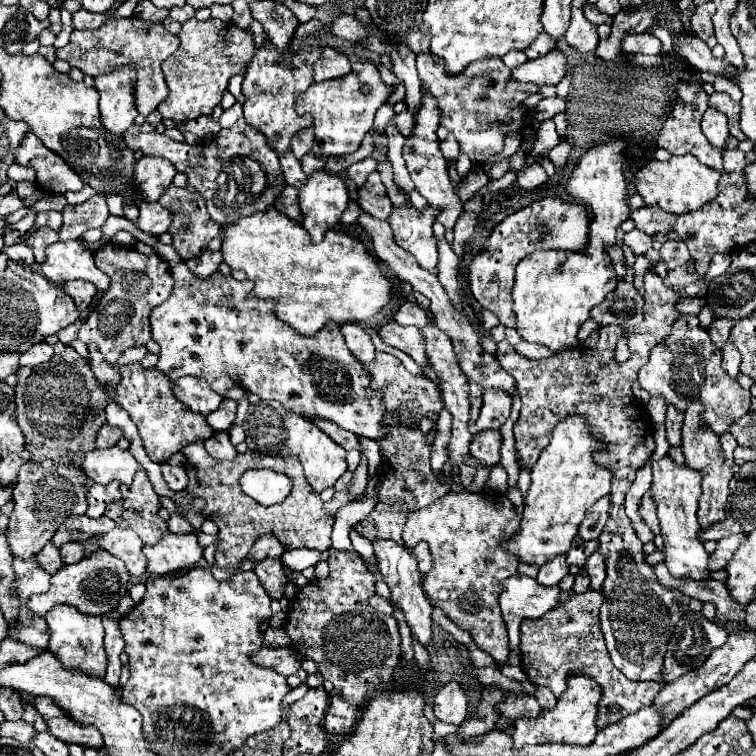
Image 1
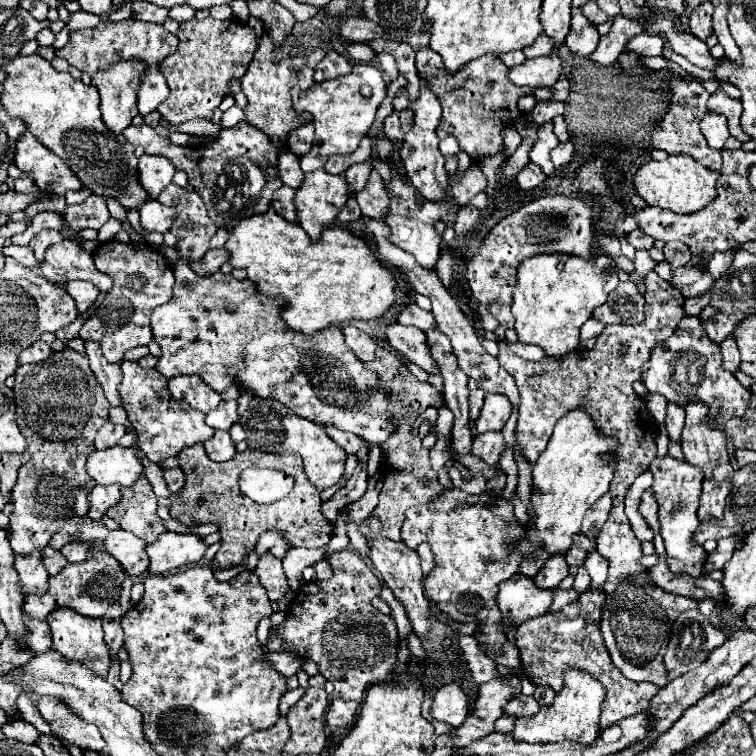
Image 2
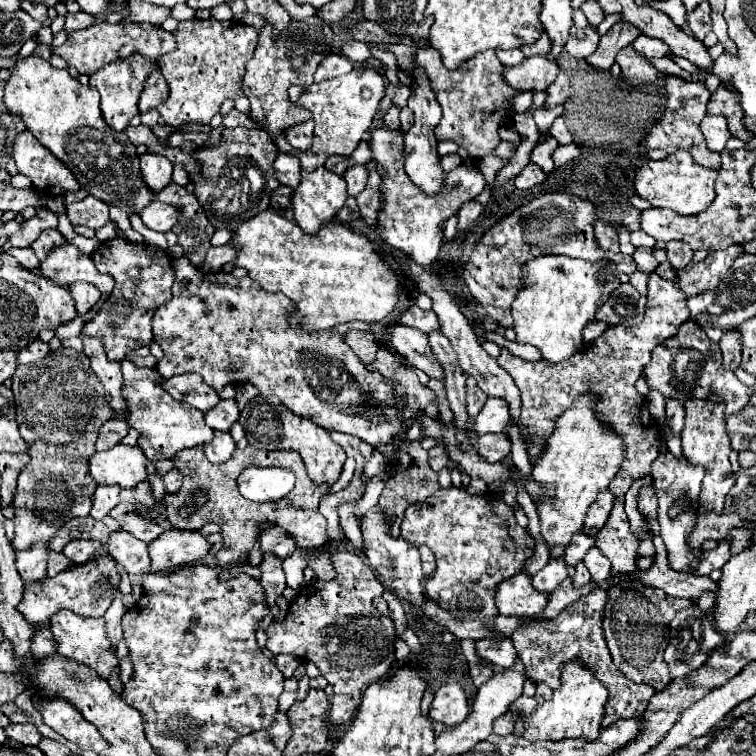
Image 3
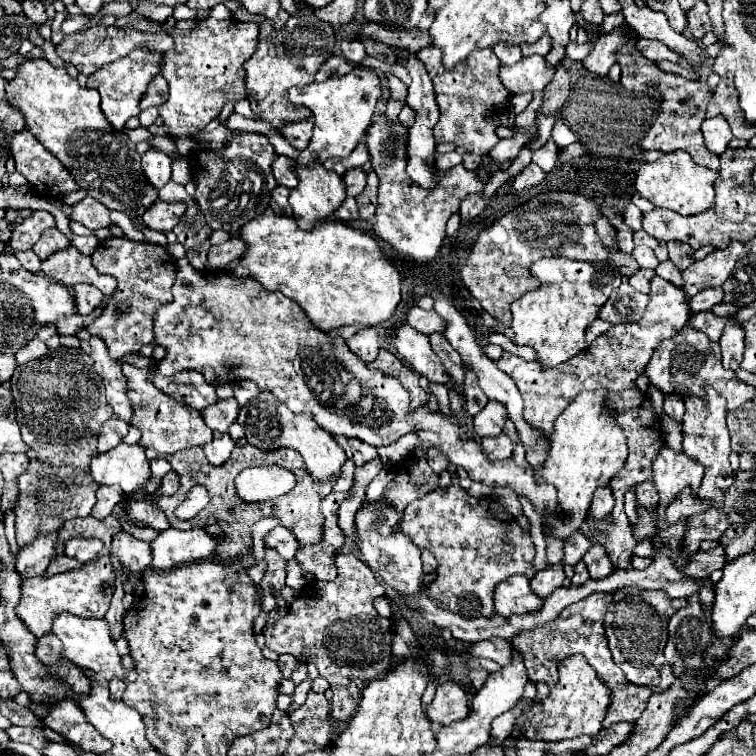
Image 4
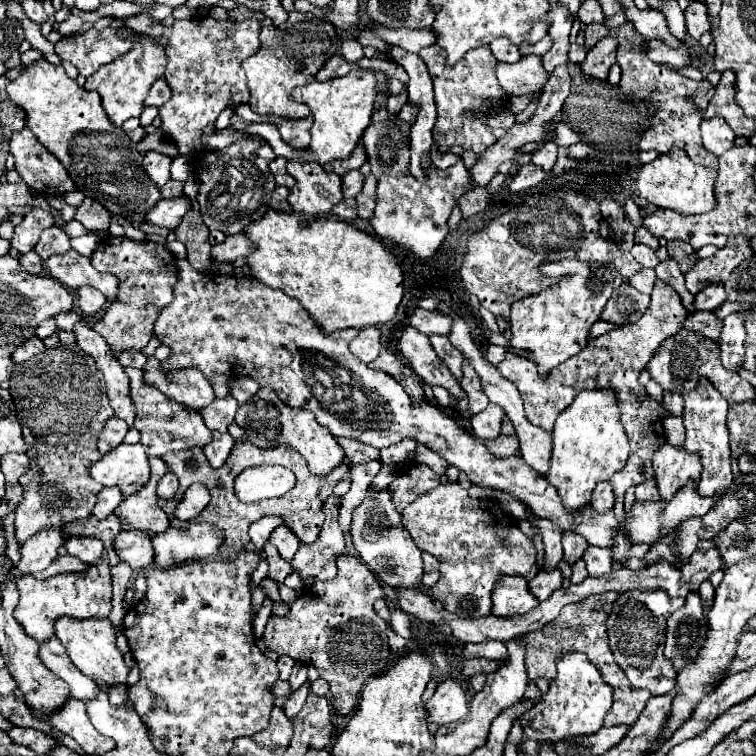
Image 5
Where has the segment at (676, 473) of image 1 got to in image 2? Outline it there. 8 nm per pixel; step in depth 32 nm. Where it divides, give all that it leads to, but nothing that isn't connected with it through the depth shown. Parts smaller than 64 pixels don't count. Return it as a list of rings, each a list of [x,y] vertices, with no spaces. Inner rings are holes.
[[[670,456],[654,458],[650,464],[650,470],[654,474],[654,484],[652,492],[658,502],[658,518],[660,518],[660,534],[666,544],[666,564],[670,572],[676,576],[688,574],[694,578],[704,576],[704,564],[706,564],[706,550],[700,544],[694,544],[694,532],[700,524],[696,510],[698,510],[698,498],[700,498],[700,488],[702,488],[702,478],[704,474],[698,468],[692,468],[686,462],[676,462]]]

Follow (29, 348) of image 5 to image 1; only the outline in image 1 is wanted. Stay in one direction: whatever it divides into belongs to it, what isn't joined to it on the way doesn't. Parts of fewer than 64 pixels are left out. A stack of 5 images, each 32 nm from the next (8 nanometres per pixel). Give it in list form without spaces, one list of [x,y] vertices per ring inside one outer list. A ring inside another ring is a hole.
[[[36,344],[36,348],[30,348],[28,352],[20,354],[20,366],[36,368],[44,362],[50,362],[54,358],[54,350],[50,344]]]

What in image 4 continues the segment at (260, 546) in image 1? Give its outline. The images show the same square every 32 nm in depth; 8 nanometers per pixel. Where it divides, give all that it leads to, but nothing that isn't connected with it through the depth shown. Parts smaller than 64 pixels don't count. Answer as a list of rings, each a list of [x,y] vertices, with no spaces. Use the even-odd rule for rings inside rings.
[[[276,526],[264,538],[264,548],[274,548],[284,560],[290,560],[296,554],[298,544],[296,544],[296,538],[288,530],[284,530],[282,526]]]

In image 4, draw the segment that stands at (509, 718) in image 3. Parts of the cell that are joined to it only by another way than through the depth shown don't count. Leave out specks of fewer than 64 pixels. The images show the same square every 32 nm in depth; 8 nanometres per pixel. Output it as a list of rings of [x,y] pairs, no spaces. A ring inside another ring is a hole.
[[[514,707],[495,718],[491,725],[492,738],[498,740],[498,742],[507,738],[513,730],[516,719],[521,716],[522,713],[522,709]]]

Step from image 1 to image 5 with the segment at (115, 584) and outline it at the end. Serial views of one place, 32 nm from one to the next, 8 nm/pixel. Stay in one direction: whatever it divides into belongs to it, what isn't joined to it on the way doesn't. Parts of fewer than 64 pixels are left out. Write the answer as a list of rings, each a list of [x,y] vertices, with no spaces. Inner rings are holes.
[[[108,558],[88,566],[84,572],[70,572],[52,576],[46,580],[36,580],[34,576],[20,578],[20,602],[14,610],[16,620],[24,624],[24,630],[38,642],[54,634],[54,620],[62,614],[74,618],[106,618],[112,600],[112,574]]]

